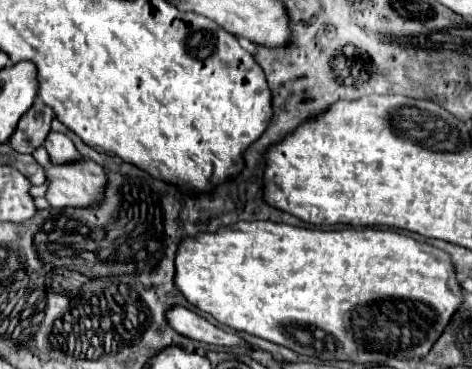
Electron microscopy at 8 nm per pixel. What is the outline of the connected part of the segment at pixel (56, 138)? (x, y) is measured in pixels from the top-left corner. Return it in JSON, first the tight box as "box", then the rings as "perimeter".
{"box":[43,131,83,165],"perimeter":[[[51,131],[45,139],[45,145],[43,145],[49,153],[49,159],[53,165],[65,165],[65,163],[75,163],[75,161],[81,161],[83,157],[79,155],[79,151],[75,149],[73,141],[63,135],[63,133],[55,133]]]}

